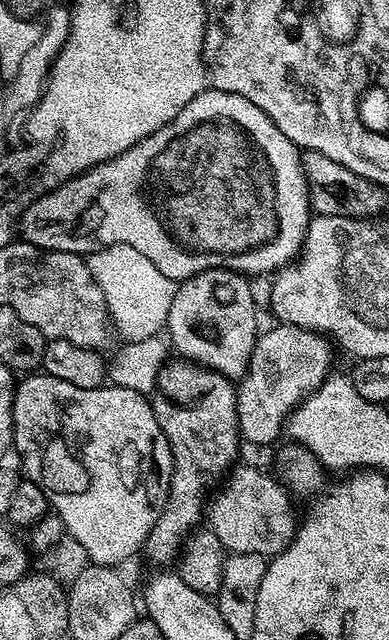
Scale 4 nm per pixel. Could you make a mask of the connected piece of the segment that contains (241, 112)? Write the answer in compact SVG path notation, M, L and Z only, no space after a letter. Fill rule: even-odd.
M208 87L189 103L185 103L185 107L177 111L177 115L168 125L162 125L157 131L143 137L124 153L109 157L100 165L95 165L92 169L86 169L76 177L71 177L62 185L56 185L54 189L38 194L18 218L17 233L18 236L23 236L20 238L28 245L36 245L41 250L57 253L87 255L108 245L128 245L141 251L141 255L145 255L145 259L149 259L149 263L153 263L157 271L161 271L170 281L182 283L193 275L203 273L206 269L231 269L234 273L244 275L274 274L284 265L289 265L296 260L299 250L303 248L303 237L307 234L308 220L307 180L303 178L300 150L279 130L277 123L261 107L257 107L252 101L237 93L226 93L221 89Z

